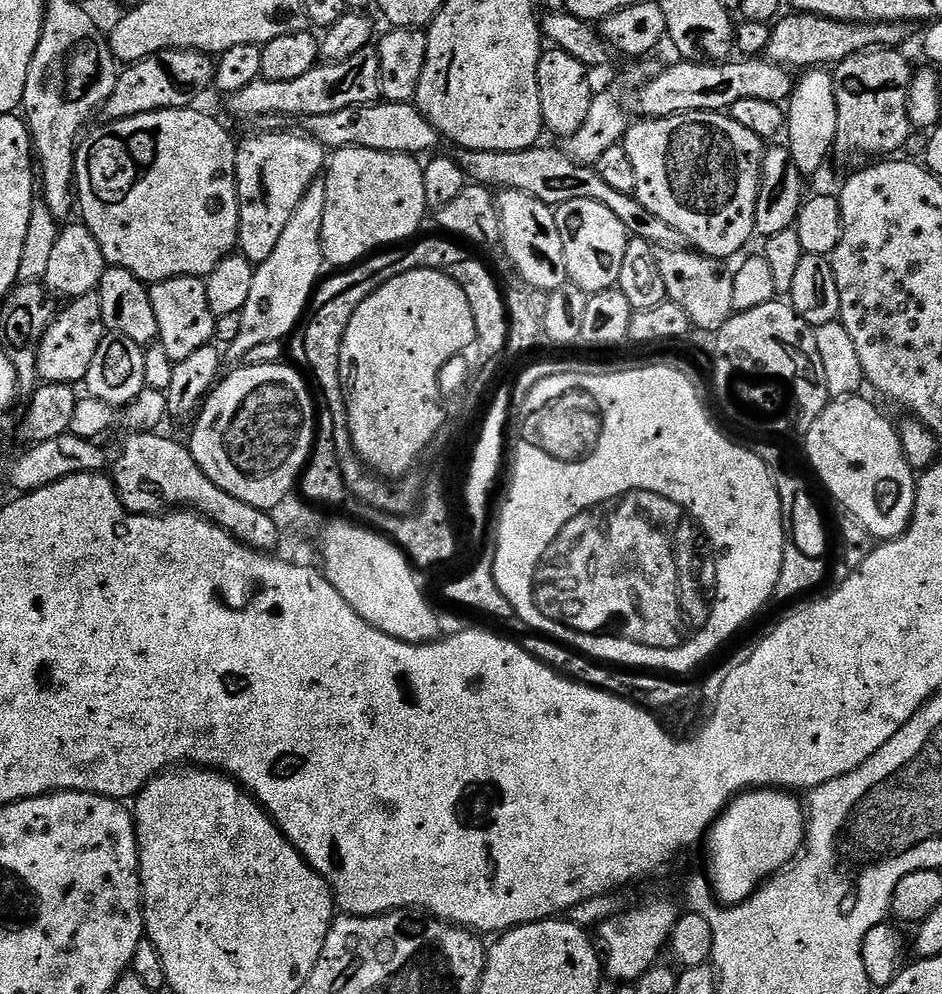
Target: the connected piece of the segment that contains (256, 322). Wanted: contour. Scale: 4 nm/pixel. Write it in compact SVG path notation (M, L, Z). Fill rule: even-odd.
M318 178L302 194L302 202L298 202L298 210L294 210L294 218L286 230L282 230L282 238L278 238L278 246L274 246L270 258L266 262L255 265L254 282L250 282L250 298L246 298L244 311L240 313L242 327L238 330L238 338L227 345L226 356L232 362L244 362L250 350L266 342L284 342L287 336L305 319L310 301L321 283L320 271L326 268L324 251L322 250L322 218L326 214L326 186L323 179Z

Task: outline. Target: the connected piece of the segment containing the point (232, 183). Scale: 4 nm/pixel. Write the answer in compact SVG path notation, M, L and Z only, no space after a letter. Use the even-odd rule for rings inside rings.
M199 107L160 108L156 112L138 114L134 118L122 118L104 122L101 128L79 141L76 149L76 178L74 192L78 197L78 212L81 212L82 223L88 227L90 234L98 238L98 246L102 246L105 261L113 268L125 268L134 273L138 279L151 286L179 276L198 276L207 278L209 274L227 256L237 251L240 235L238 234L238 190L236 189L236 149L237 141L212 116L199 112Z

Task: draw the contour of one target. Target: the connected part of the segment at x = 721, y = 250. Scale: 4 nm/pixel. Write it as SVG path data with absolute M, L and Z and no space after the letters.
M687 112L637 121L633 128L631 125L625 131L622 141L638 177L636 200L642 202L650 214L662 218L666 226L674 226L674 230L681 232L695 251L714 256L721 262L727 261L727 256L739 257L756 231L756 203L765 141L746 130L746 126L738 126L738 122L724 112Z

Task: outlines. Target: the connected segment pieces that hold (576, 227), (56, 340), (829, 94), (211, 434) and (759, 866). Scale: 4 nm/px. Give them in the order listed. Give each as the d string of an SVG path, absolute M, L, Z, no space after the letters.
M593 200L566 202L559 205L555 213L558 234L562 234L569 281L589 294L617 287L622 274L622 257L630 239L626 226L618 222L618 214L614 214L614 210L606 210L602 202Z
M99 295L77 296L69 304L72 305L65 312L55 313L52 325L44 331L40 348L36 351L36 365L41 381L76 386L86 378L106 329L102 322Z
M824 68L805 71L795 81L792 94L786 101L786 147L792 151L794 166L800 175L811 178L833 155L838 134L838 102L834 98L832 72Z
M279 362L274 364L233 367L236 369L234 369L229 376L227 373L227 375L217 383L216 387L209 392L207 399L199 409L198 415L195 417L195 420L197 419L196 425L192 428L192 441L190 441L192 456L196 459L202 471L208 475L210 482L214 482L219 488L226 490L226 494L238 498L238 502L246 502L246 506L254 506L255 508L263 508L265 510L271 510L277 506L278 502L282 502L282 498L286 498L287 495L294 492L312 455L312 449L318 431L318 425L316 425L316 408L312 405L311 394L308 393L309 381L307 379L304 381L303 378L286 363L287 362Z
M758 788L740 793L708 829L708 869L712 893L725 906L741 904L765 880L783 872L800 855L806 835L806 808L788 790Z

